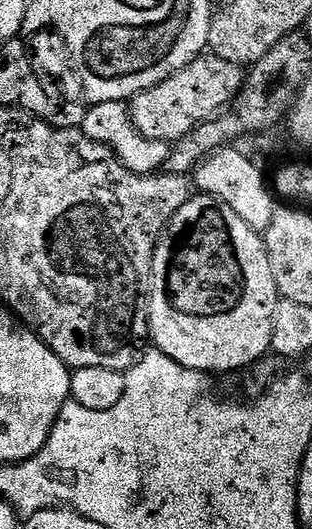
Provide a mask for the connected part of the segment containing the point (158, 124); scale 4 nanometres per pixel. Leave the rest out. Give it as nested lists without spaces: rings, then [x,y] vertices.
[[[215,56],[207,57],[193,57],[179,72],[131,99],[132,124],[143,138],[175,144],[192,133],[201,123],[217,117],[221,111],[233,105],[238,93],[238,67]]]

